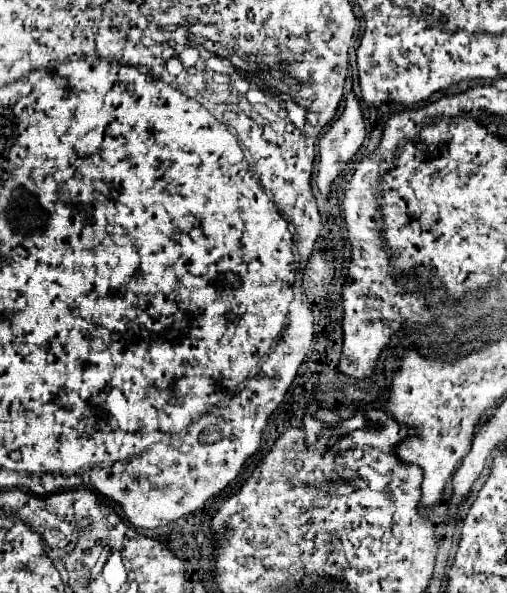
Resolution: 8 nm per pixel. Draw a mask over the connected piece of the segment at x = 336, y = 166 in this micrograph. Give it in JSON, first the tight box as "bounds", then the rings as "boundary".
{"bounds":[317,90,365,196],"boundary":[[[353,90],[347,92],[345,98],[345,110],[341,116],[337,116],[329,130],[323,134],[323,138],[319,140],[319,176],[317,176],[317,186],[321,190],[321,194],[329,196],[331,186],[335,184],[337,174],[343,170],[343,166],[353,158],[353,154],[359,150],[359,146],[365,140],[365,120],[363,120],[363,112],[361,112],[361,102],[355,96]]]}

